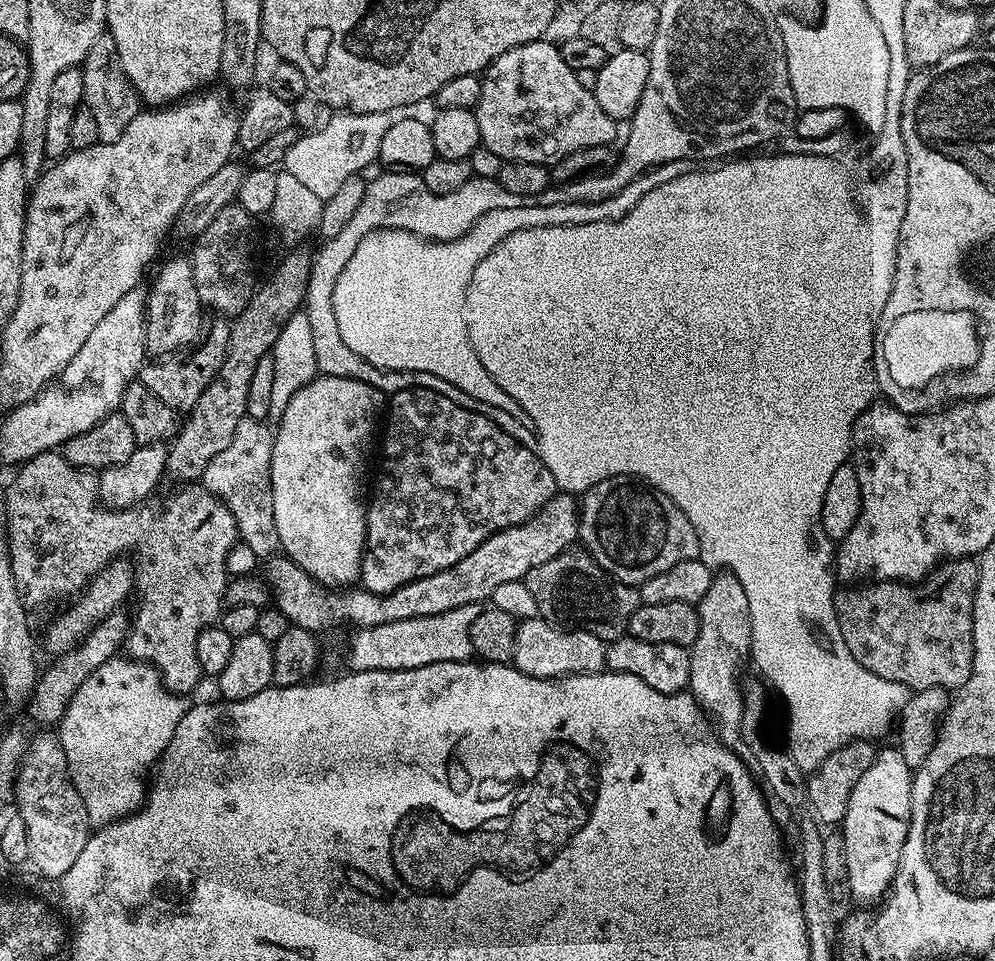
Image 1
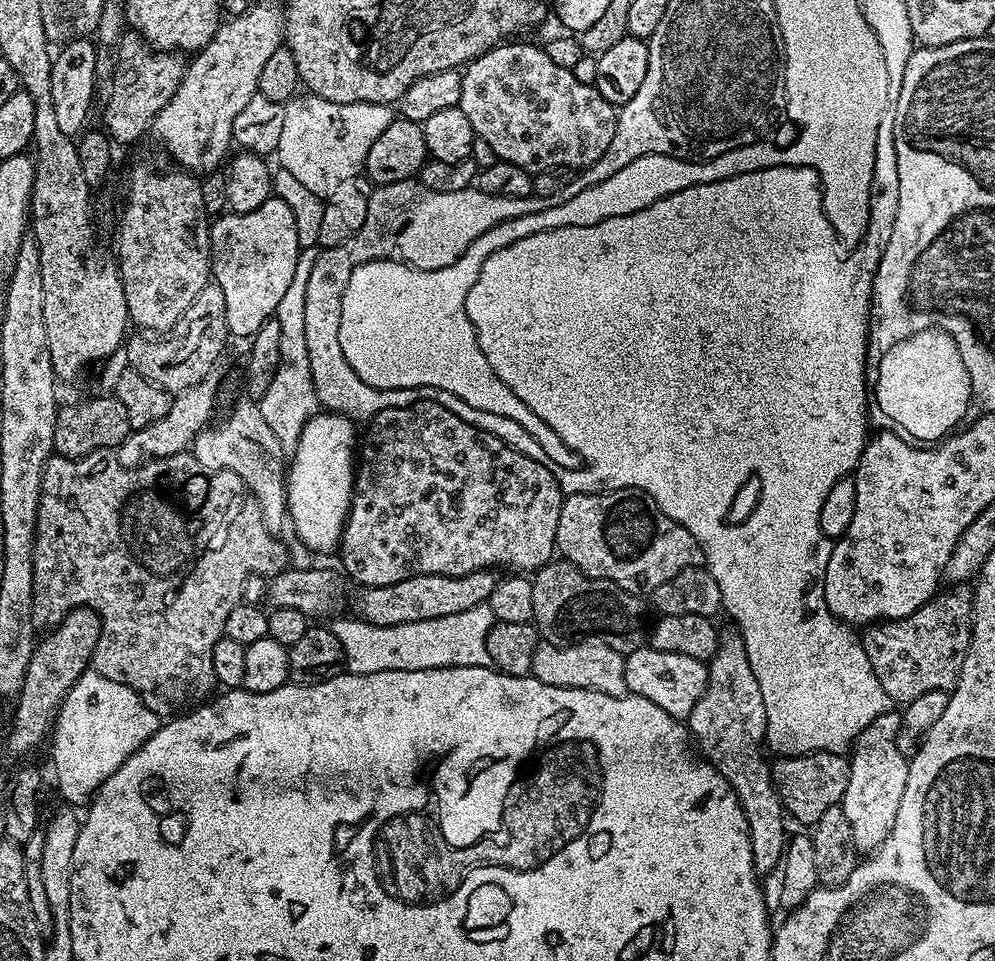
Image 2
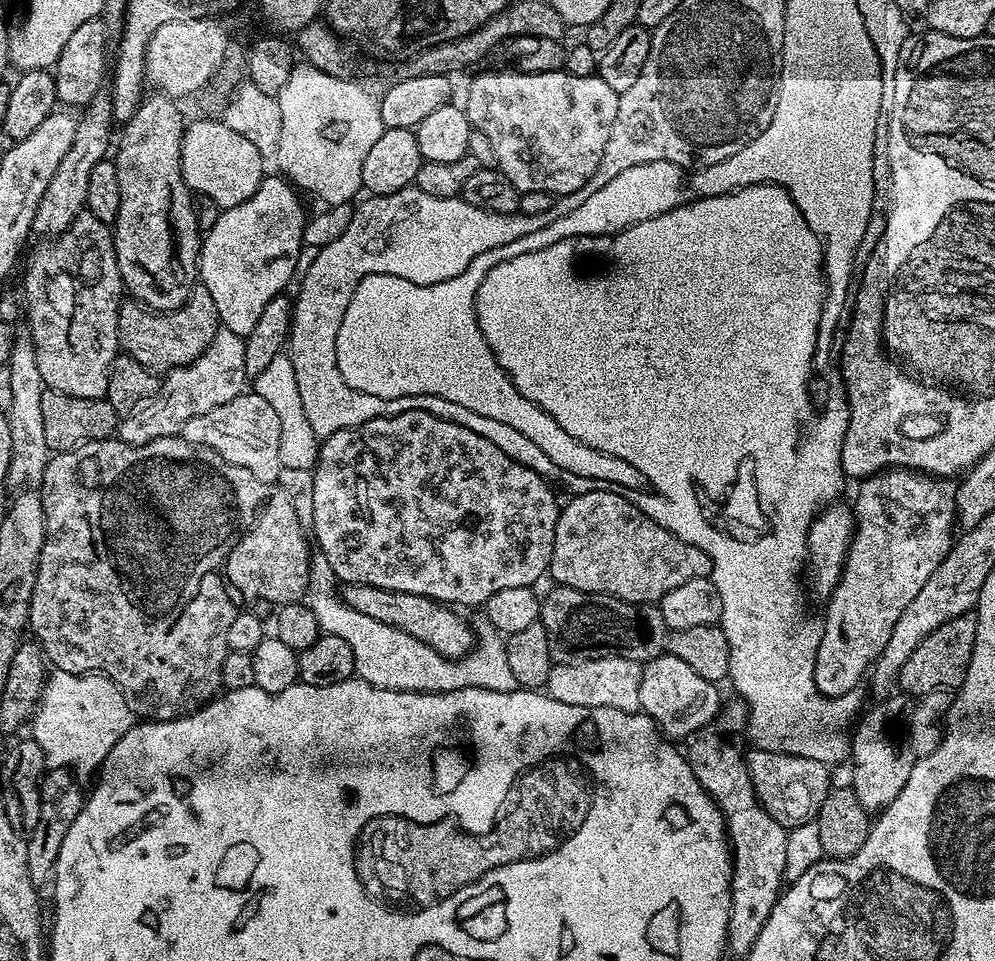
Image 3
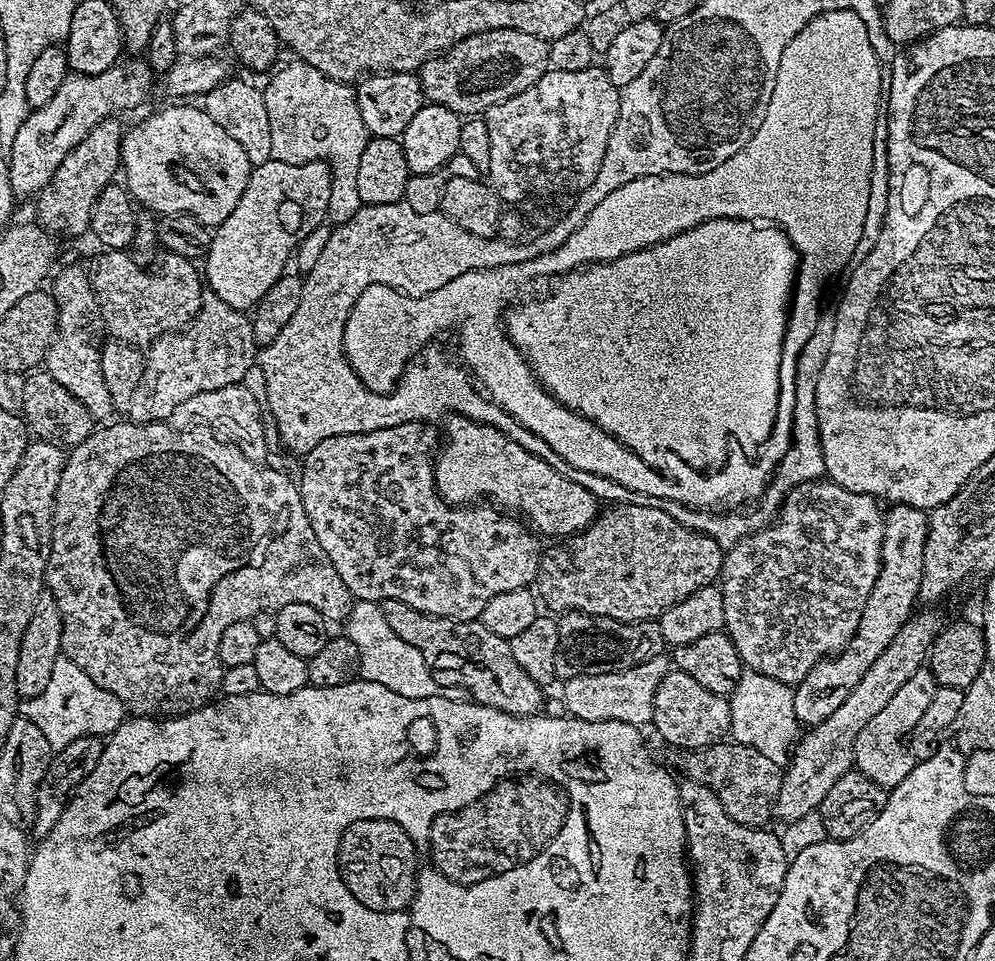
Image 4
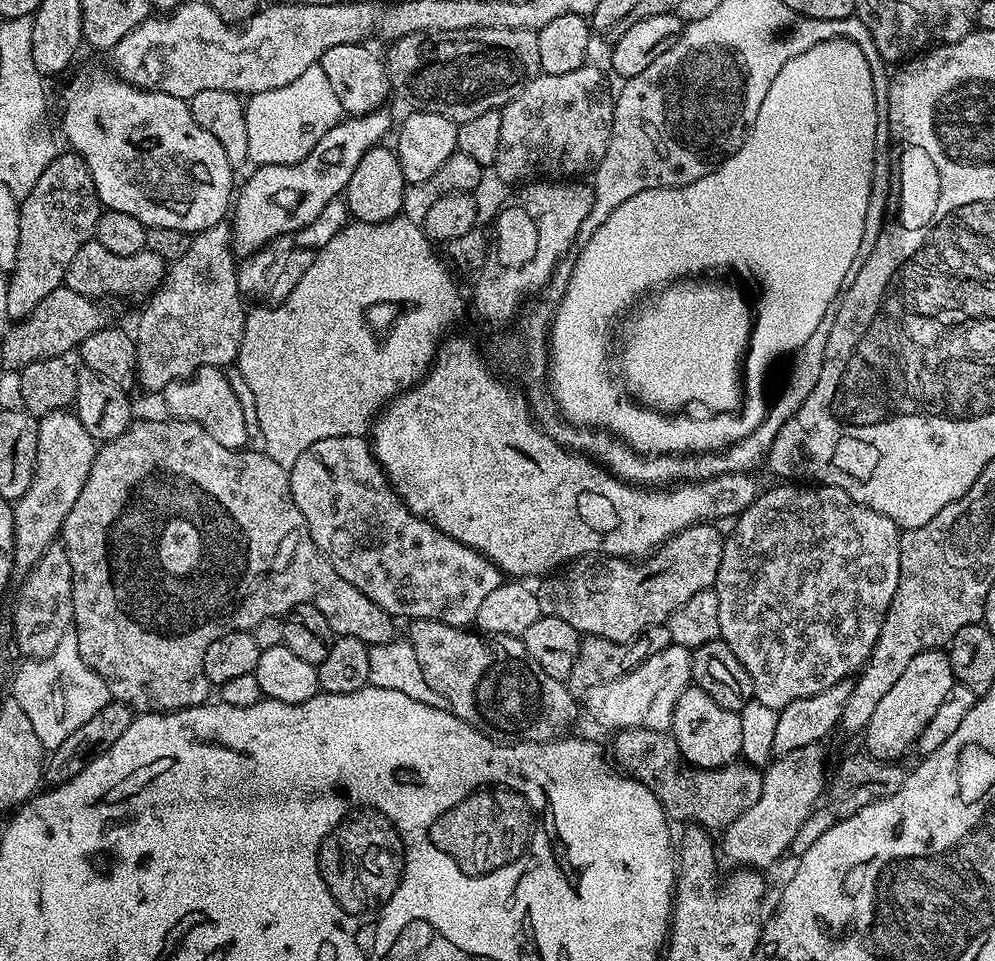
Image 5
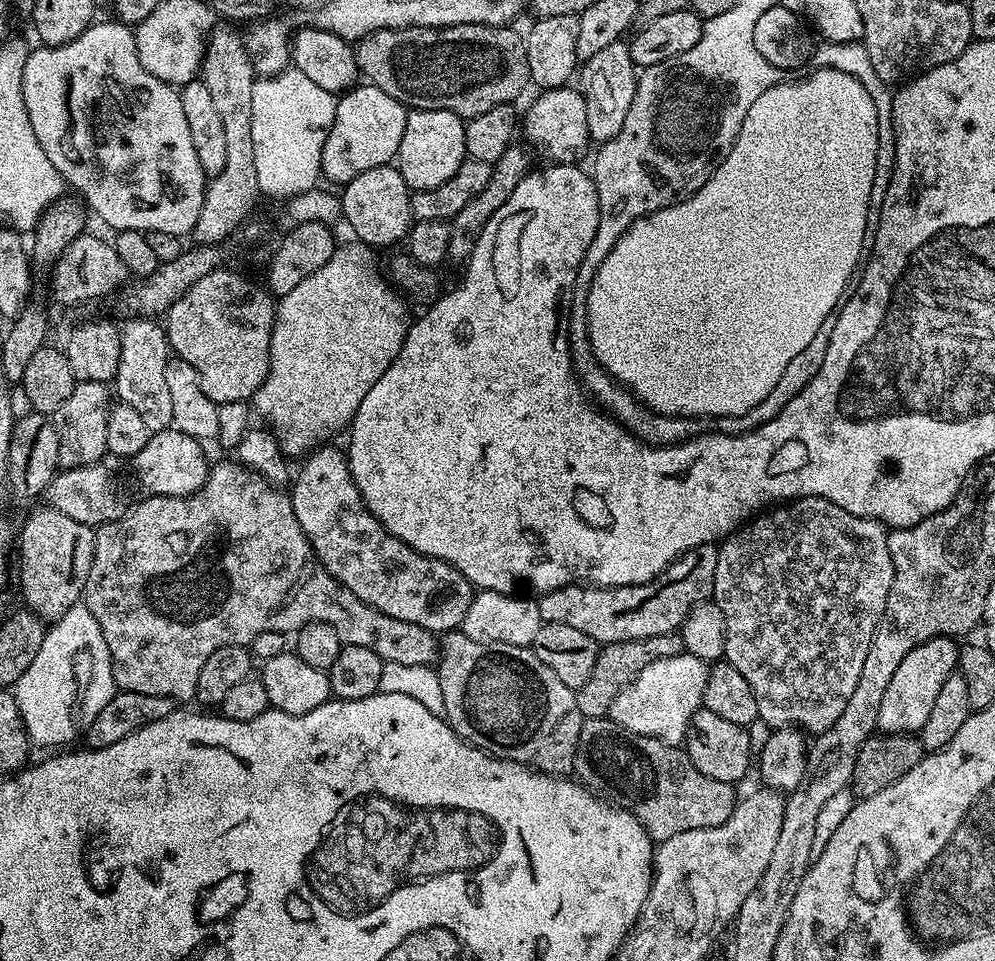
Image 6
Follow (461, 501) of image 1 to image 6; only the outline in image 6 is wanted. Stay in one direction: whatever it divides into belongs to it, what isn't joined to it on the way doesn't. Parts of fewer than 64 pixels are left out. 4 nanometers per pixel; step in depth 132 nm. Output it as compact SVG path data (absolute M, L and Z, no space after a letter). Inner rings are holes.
M328 446L317 447L303 461L305 464L301 466L296 481L294 476L291 481L292 488L290 487L298 526L302 526L321 566L339 584L351 590L363 604L382 610L382 614L390 614L390 618L398 618L402 622L414 622L437 634L459 629L462 618L466 616L466 610L470 610L470 602L474 595L471 582L461 572L454 570L454 566L433 556L424 556L406 546L406 542L391 536L364 505L364 499L360 497L360 492L356 489L356 483L348 469L345 453L341 449L339 452L336 448L324 447Z

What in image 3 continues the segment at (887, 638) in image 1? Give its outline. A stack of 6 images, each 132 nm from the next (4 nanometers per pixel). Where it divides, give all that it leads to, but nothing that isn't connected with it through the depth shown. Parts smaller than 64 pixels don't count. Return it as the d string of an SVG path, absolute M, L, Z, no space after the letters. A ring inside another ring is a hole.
M972 614L950 618L950 622L938 626L938 630L927 636L902 666L898 677L899 691L909 697L919 698L931 692L959 689L974 654L975 633L976 618Z

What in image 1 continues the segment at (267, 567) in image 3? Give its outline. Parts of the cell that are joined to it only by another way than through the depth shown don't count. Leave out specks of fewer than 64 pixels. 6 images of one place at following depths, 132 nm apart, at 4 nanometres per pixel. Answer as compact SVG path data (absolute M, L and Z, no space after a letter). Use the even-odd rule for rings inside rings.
M59 451L43 452L34 458L25 460L19 465L16 481L8 488L8 497L3 497L2 502L6 506L6 522L8 523L8 541L10 542L10 558L14 562L14 582L18 582L18 590L24 595L25 605L32 604L48 604L51 600L64 600L75 597L92 579L106 567L110 561L123 557L125 554L131 554L134 557L134 567L136 570L136 585L141 596L135 597L136 613L131 613L130 627L126 637L126 652L133 660L142 660L146 664L156 668L160 675L164 677L164 684L170 692L177 694L189 694L202 681L202 673L200 671L200 663L198 662L198 634L202 634L202 630L213 627L219 621L222 609L225 607L224 592L228 588L230 579L227 571L226 558L231 550L238 543L238 531L234 514L230 514L228 507L219 500L214 494L204 489L203 483L188 482L177 492L172 492L169 496L164 496L161 500L157 498L149 498L143 504L135 504L132 508L110 508L105 506L100 499L100 482L95 471L87 468L79 468L70 462L64 460L63 455Z

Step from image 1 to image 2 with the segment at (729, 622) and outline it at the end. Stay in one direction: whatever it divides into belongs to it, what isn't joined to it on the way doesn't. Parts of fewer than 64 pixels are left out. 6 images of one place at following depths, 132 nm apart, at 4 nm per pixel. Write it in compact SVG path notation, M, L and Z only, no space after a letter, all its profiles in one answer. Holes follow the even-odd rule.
M732 626L723 629L716 653L707 661L707 666L708 685L702 698L698 698L698 706L694 706L688 716L686 727L699 755L714 765L722 778L726 778L746 814L752 864L757 873L775 873L784 858L786 813L776 792L776 783L772 781L769 761L764 761L760 753L760 744L762 748L764 732L768 728L766 706L762 702L758 678L754 678L754 670L750 670L750 658L746 658L744 635Z

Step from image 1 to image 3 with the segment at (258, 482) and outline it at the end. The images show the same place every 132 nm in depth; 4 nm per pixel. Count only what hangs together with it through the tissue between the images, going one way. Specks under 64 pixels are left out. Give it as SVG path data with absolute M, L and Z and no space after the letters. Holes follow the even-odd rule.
M245 390L238 398L222 406L214 406L214 410L209 410L207 414L190 418L190 422L186 422L180 431L186 442L213 448L218 455L226 458L226 462L234 462L234 466L250 470L254 478L262 478L262 482L267 484L277 483L282 475L278 434L282 434L282 426L278 426L278 414L270 407L270 402L266 402L266 398L254 390Z

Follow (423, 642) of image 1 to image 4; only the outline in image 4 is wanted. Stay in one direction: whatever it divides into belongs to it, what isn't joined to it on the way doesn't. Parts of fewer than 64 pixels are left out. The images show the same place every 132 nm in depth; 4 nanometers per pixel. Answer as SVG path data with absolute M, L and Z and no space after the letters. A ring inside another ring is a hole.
M356 600L347 620L343 621L342 632L350 642L354 642L354 646L358 646L360 676L363 679L378 682L378 686L386 686L386 690L394 690L394 694L402 694L402 698L441 695L440 683L426 666L422 654L418 654L410 642L402 642L402 638L394 634L394 629L386 622L383 607L377 601Z

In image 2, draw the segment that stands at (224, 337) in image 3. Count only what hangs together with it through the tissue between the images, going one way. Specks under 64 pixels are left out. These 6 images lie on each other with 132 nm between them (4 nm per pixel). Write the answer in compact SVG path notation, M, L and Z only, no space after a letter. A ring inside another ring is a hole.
M215 375L207 376L202 382L190 386L173 399L170 410L166 410L166 414L162 414L162 418L158 418L158 422L150 422L150 426L142 426L129 432L120 443L120 447L115 449L122 466L135 468L146 460L185 451L195 440L196 435L203 428L209 427L210 421L213 419L211 416L212 410L216 406L216 379Z

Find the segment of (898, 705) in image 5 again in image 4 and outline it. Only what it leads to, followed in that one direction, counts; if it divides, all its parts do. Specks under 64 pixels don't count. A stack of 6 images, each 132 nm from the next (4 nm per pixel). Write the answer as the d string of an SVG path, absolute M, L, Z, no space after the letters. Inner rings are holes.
M922 667L890 697L890 702L886 702L886 706L878 710L876 717L866 722L862 734L858 734L854 742L855 771L866 774L870 782L878 782L878 786L885 790L898 787L902 778L906 778L906 774L910 774L912 767L918 763L906 741L912 735L914 726L918 726L918 718L922 718L926 706L934 698L937 687L932 671Z

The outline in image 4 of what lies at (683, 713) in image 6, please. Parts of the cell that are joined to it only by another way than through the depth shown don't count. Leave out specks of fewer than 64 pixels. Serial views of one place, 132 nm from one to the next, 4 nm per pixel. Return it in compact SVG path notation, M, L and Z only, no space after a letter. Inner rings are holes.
M661 654L644 660L638 666L607 672L606 674L572 674L564 684L564 708L569 716L586 722L626 722L637 726L652 724L654 714L654 694L662 678L670 671L670 660Z

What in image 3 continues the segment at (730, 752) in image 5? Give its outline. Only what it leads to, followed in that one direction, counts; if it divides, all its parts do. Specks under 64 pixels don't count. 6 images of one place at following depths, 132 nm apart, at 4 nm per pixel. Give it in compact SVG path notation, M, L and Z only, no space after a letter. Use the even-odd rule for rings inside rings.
M659 656L643 665L642 686L639 687L640 706L644 715L656 721L660 731L669 738L691 738L707 729L721 711L720 692L715 683L697 674L682 658Z

